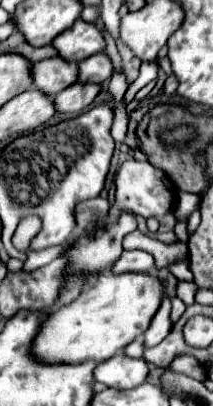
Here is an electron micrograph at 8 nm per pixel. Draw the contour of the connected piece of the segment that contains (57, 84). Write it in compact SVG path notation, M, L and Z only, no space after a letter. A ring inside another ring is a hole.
M51 57L33 63L31 73L35 87L41 89L45 95L53 97L57 95L57 91L63 91L77 81L77 63L61 57Z

